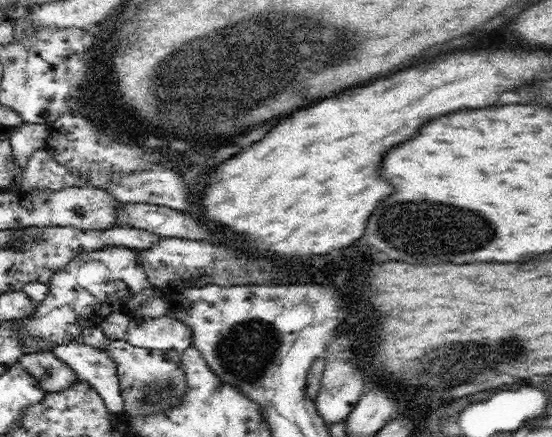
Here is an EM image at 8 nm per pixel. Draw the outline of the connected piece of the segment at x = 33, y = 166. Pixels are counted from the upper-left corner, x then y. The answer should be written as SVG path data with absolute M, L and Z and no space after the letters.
M44 148L34 152L20 183L24 191L32 188L58 191L77 184L76 175L60 166Z

